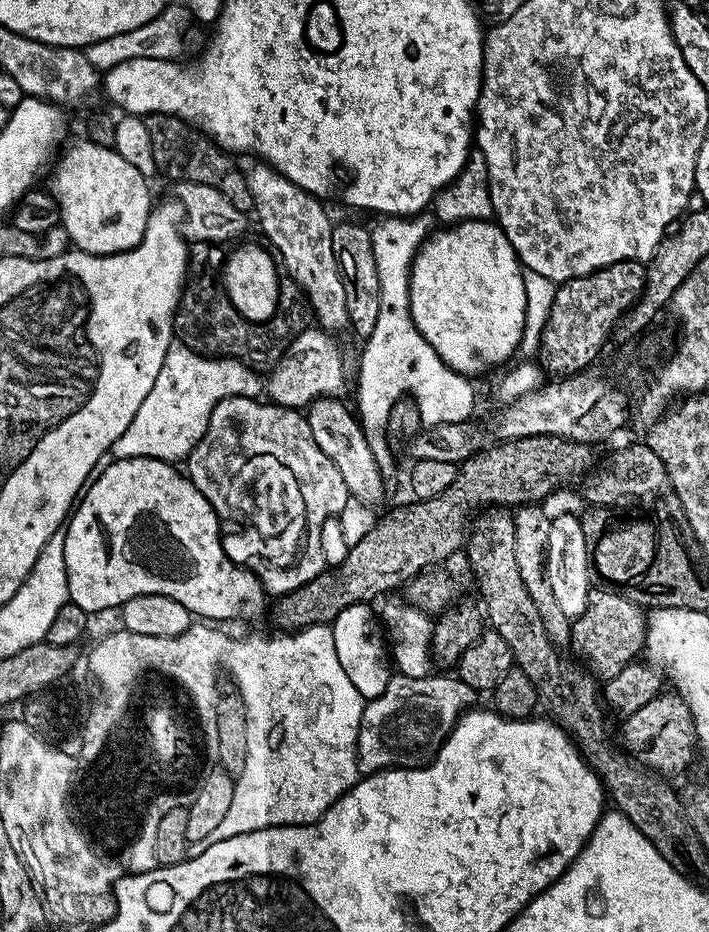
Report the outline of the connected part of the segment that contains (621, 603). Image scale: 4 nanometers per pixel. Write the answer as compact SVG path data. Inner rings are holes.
M601 587L591 589L586 608L580 616L572 620L570 648L581 656L577 657L597 681L605 682L621 673L627 664L643 653L646 612L639 604L627 600L623 591Z

